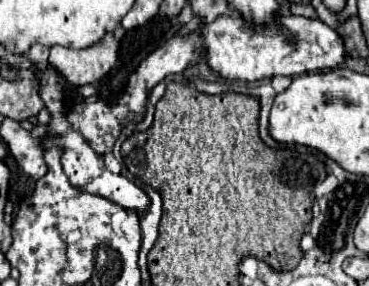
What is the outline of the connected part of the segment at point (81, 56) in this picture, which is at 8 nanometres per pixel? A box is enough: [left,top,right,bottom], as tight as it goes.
[49,33,119,87]

